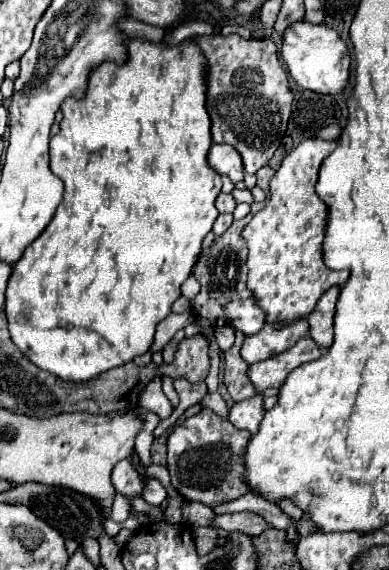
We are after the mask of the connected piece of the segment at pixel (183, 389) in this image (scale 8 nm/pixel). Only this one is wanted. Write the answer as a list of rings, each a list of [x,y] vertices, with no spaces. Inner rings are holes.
[[[176,379],[176,381],[174,381],[174,387],[176,387],[178,397],[180,397],[180,405],[178,405],[174,411],[178,411],[180,415],[182,415],[188,407],[198,405],[198,403],[202,401],[204,393],[208,391],[206,383],[196,383],[196,385],[192,385],[192,383],[188,383],[186,379]]]

